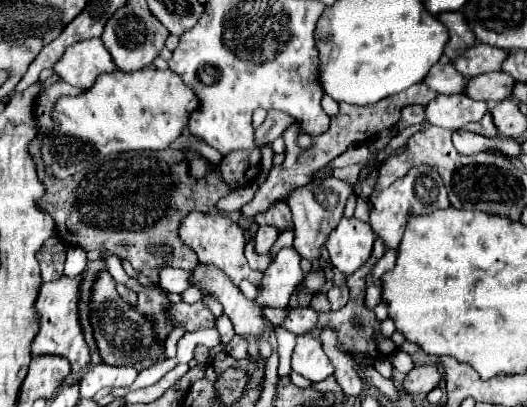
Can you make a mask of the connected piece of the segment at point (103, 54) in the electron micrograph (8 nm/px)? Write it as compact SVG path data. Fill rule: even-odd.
M85 39L71 45L53 65L53 71L73 87L89 89L101 73L111 73L117 67L109 57L101 39Z

